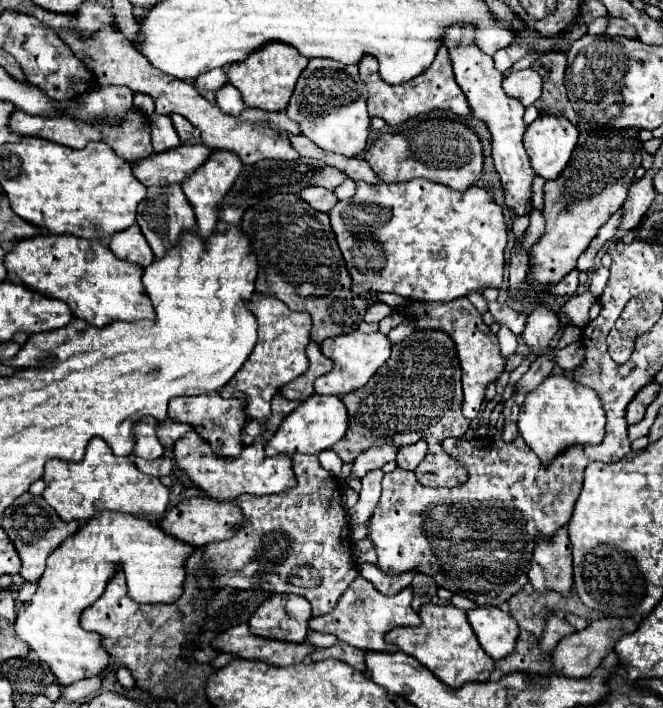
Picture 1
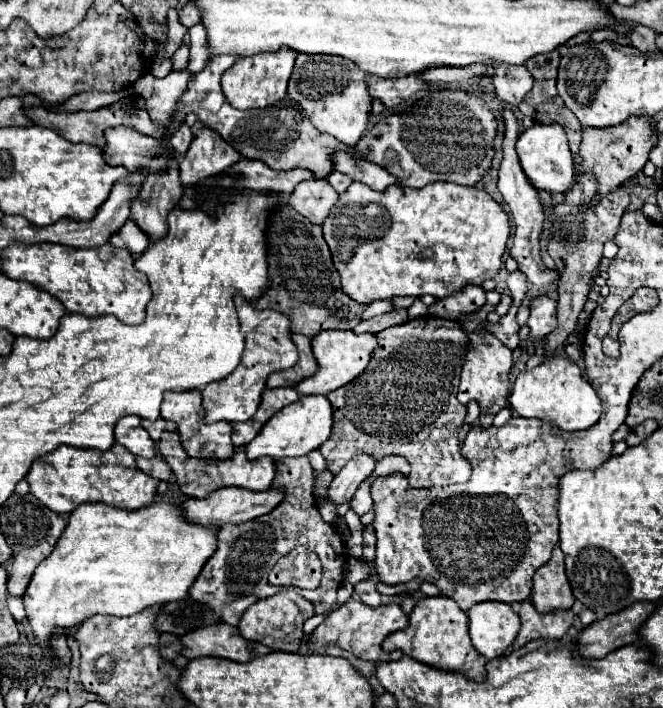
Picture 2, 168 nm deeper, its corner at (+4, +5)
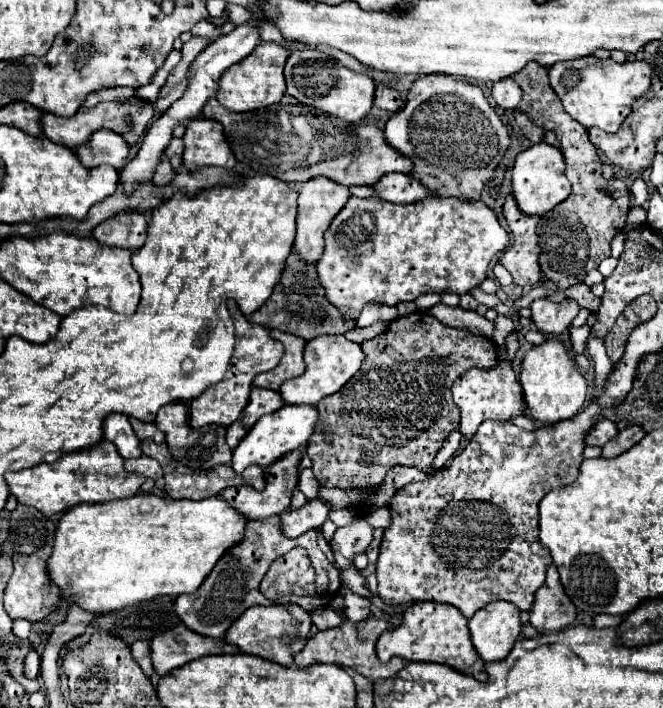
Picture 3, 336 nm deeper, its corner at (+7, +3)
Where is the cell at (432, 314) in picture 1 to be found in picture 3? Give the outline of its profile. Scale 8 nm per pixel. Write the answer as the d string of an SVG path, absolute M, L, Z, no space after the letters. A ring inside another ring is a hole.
M498 349L498 365L490 371L482 369L470 369L464 375L460 375L454 385L452 385L452 395L454 403L460 409L460 433L466 439L472 439L480 427L482 421L486 419L496 419L496 421L510 421L512 417L524 415L526 403L522 403L522 387L506 361L506 349Z

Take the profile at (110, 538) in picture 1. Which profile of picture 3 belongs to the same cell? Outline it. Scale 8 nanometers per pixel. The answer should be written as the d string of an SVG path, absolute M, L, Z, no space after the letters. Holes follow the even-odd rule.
M142 493L132 499L76 505L66 511L58 523L54 553L48 559L50 579L60 587L64 599L92 613L120 611L158 595L178 597L182 593L194 593L210 575L218 559L234 547L234 543L242 541L248 521L248 517L238 513L220 495L202 501L166 501Z

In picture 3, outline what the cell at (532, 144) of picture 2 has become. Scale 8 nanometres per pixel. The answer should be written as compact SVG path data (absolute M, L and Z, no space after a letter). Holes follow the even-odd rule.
M538 143L522 151L516 157L516 163L512 169L512 195L520 211L524 211L526 215L538 215L538 217L542 217L544 213L552 211L558 203L562 203L570 195L570 181L564 175L562 151L548 143Z

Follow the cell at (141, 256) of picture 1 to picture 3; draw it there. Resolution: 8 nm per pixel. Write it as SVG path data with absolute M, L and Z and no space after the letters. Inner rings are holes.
M138 211L118 213L102 221L94 229L92 235L100 243L108 243L110 247L122 247L122 249L136 251L142 247L146 239L146 217Z

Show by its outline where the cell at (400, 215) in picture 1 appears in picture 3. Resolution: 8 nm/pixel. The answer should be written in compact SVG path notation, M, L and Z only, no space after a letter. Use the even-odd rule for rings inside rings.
M350 197L346 207L332 219L324 239L326 239L326 249L324 249L320 263L316 265L318 279L320 279L320 285L326 289L326 299L342 313L342 319L346 319L346 321L356 321L362 307L368 303L384 303L384 305L394 307L404 301L414 301L416 297L420 297L424 293L458 293L458 295L470 293L474 287L478 287L486 279L486 269L488 269L492 257L506 251L506 247L510 245L508 233L502 229L502 225L498 223L498 217L494 215L494 211L490 207L486 207L482 201L462 201L462 199L454 199L454 197L426 197L426 199L422 199L418 203L410 203L410 205L394 205L394 203L386 203L382 199Z

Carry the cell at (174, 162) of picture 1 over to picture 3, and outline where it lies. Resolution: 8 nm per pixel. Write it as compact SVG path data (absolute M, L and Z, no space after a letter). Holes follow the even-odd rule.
M94 131L94 135L90 135L90 139L82 145L72 149L80 163L84 167L96 167L102 163L108 163L116 169L122 169L124 163L128 161L128 143L122 139L122 135L116 135L114 131Z

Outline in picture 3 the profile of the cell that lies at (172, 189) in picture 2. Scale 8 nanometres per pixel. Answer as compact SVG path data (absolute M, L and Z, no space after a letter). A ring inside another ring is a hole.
M162 155L158 167L154 169L154 177L152 177L152 179L154 179L154 183L156 183L158 187L162 187L162 185L168 185L168 183L172 181L172 177L174 177L174 169L172 169L170 161L166 159L166 155Z

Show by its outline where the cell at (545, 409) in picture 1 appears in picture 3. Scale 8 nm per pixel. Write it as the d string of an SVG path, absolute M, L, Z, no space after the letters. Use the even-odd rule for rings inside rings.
M546 339L526 353L522 361L520 385L524 389L526 415L550 425L564 419L574 419L586 399L586 379L582 377L574 359L568 355L564 343L556 339Z

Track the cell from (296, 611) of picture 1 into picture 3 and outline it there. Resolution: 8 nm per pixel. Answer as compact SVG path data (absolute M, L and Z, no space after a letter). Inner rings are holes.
M256 605L244 611L244 615L230 625L230 629L224 635L224 641L230 645L236 645L242 653L258 655L262 659L292 667L294 655L302 651L302 647L306 645L310 627L312 627L310 613L306 613L298 605L272 605L272 607ZM290 607L294 607L294 615L290 613Z

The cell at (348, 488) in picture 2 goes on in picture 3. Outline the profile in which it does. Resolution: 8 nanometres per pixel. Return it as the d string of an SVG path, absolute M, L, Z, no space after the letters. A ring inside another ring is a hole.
M312 499L304 507L294 509L294 511L286 511L282 515L282 533L286 537L296 539L304 531L320 527L326 521L328 513L330 513L328 503L322 503L320 499Z

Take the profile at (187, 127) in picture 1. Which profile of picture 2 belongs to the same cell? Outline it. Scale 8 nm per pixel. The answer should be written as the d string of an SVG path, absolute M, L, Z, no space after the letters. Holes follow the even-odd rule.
M183 123L183 125L179 125L179 127L171 133L169 145L173 145L173 149L175 149L179 155L183 155L183 153L189 149L191 141L193 141L191 129L189 129L189 125L187 125L187 123Z

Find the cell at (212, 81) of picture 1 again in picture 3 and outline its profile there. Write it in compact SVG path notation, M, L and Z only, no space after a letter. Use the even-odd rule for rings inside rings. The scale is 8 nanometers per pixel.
M198 21L194 27L192 27L192 35L196 35L196 37L208 37L208 39L218 39L220 35L224 35L226 31L233 31L234 23L232 21L228 21L222 29L214 29L214 25L210 25L208 21Z

